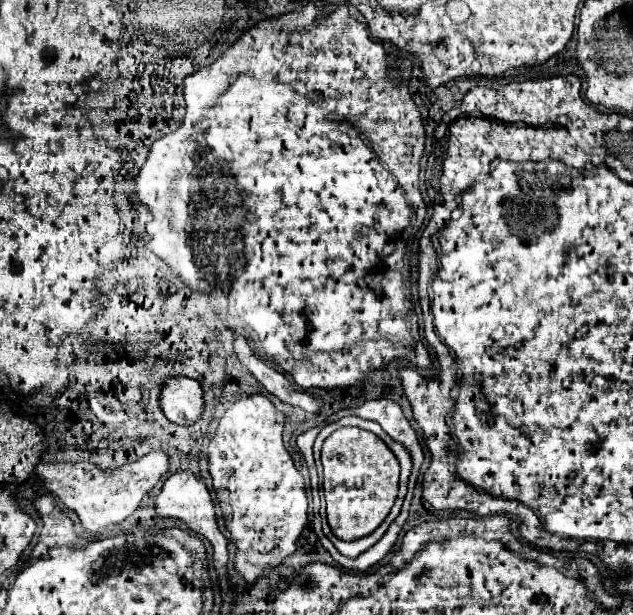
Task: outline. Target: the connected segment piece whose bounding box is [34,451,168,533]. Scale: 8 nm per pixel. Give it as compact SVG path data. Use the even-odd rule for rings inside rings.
M152 451L138 459L136 463L122 465L114 471L100 469L92 463L38 463L36 477L46 483L48 493L64 499L64 505L75 511L82 527L90 533L96 533L100 527L122 523L130 517L144 495L158 483L158 479L168 471L168 455L162 451Z

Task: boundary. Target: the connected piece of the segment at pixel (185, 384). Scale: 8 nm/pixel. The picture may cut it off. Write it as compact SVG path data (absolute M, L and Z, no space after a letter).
M170 377L160 387L160 409L176 425L192 425L204 405L204 393L196 379Z

